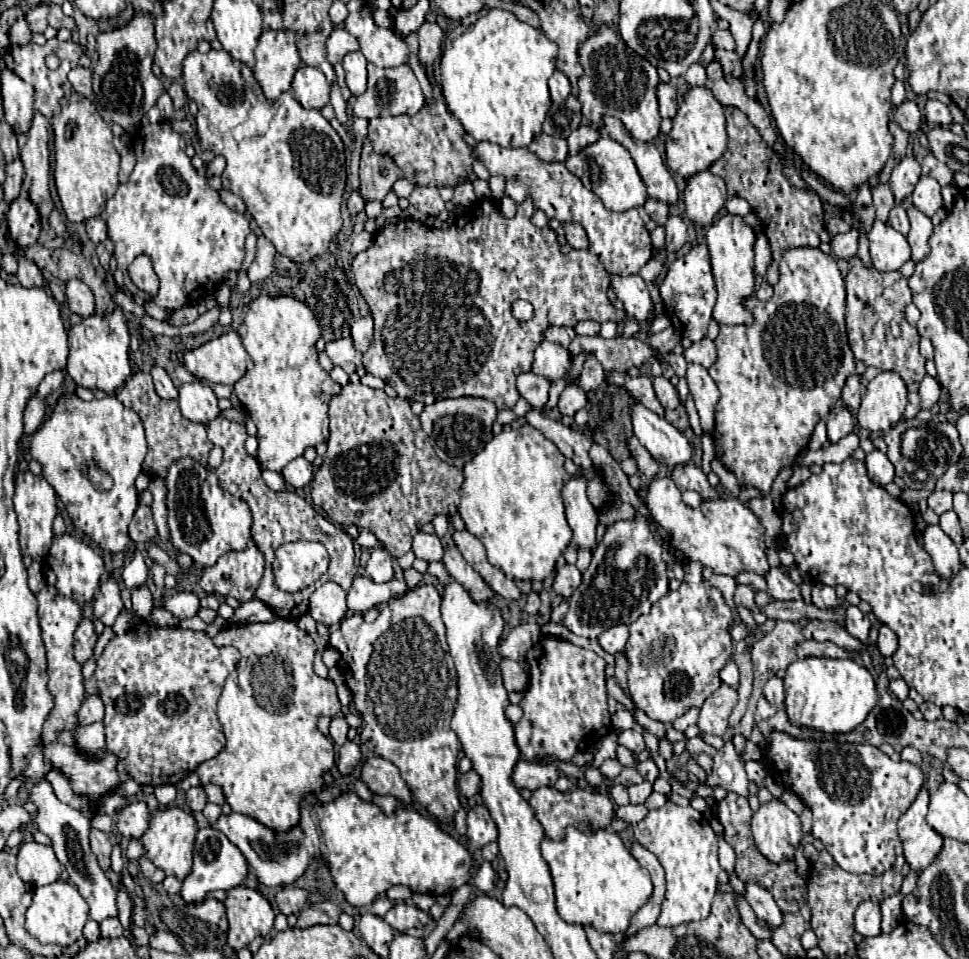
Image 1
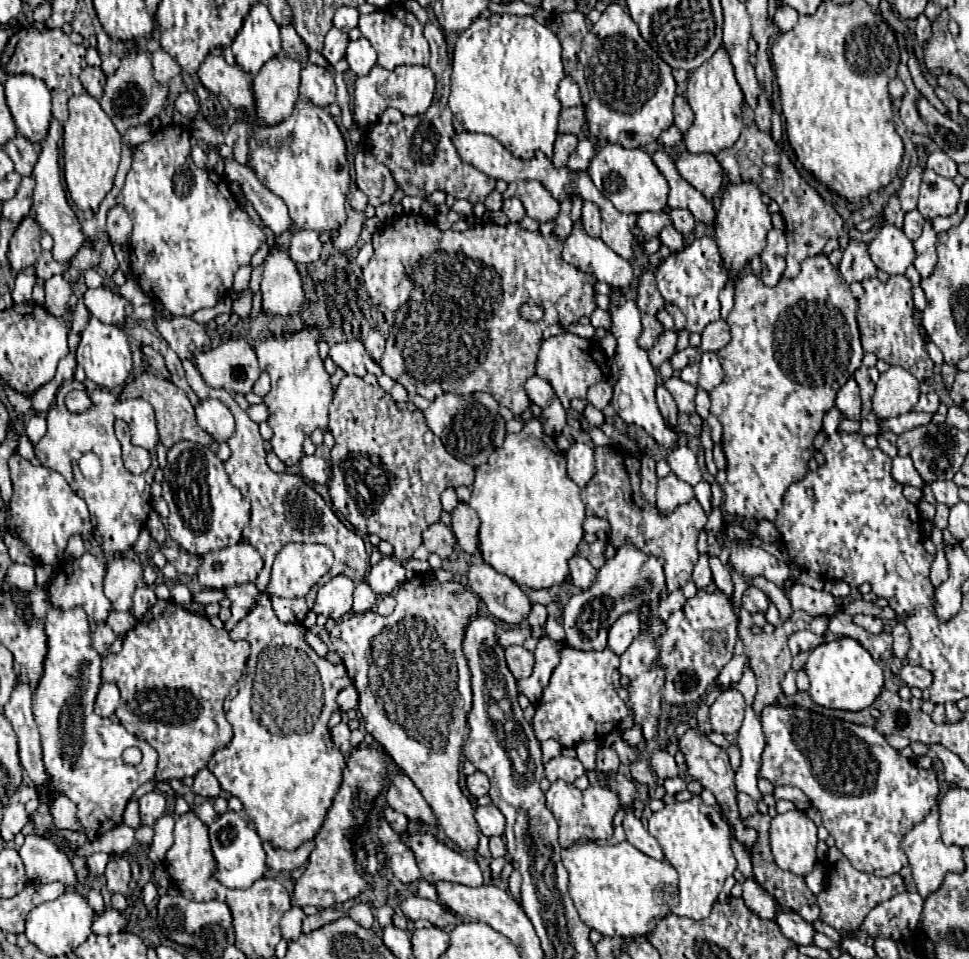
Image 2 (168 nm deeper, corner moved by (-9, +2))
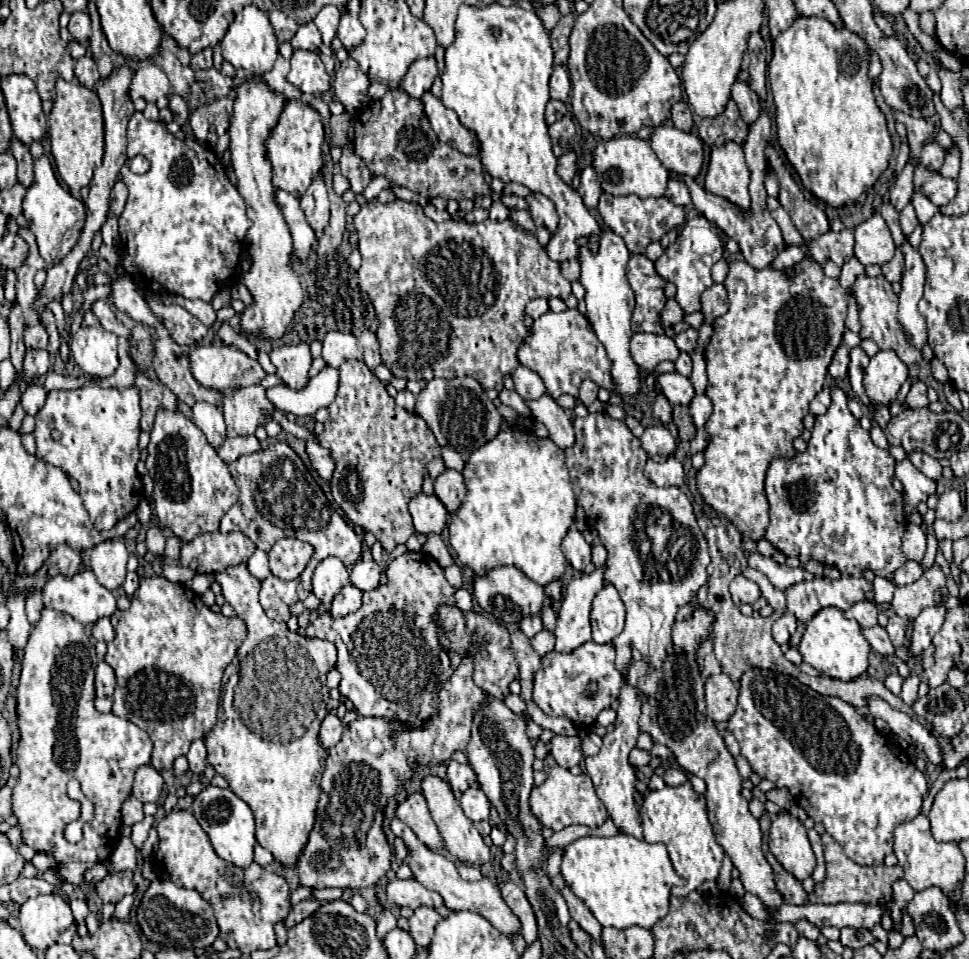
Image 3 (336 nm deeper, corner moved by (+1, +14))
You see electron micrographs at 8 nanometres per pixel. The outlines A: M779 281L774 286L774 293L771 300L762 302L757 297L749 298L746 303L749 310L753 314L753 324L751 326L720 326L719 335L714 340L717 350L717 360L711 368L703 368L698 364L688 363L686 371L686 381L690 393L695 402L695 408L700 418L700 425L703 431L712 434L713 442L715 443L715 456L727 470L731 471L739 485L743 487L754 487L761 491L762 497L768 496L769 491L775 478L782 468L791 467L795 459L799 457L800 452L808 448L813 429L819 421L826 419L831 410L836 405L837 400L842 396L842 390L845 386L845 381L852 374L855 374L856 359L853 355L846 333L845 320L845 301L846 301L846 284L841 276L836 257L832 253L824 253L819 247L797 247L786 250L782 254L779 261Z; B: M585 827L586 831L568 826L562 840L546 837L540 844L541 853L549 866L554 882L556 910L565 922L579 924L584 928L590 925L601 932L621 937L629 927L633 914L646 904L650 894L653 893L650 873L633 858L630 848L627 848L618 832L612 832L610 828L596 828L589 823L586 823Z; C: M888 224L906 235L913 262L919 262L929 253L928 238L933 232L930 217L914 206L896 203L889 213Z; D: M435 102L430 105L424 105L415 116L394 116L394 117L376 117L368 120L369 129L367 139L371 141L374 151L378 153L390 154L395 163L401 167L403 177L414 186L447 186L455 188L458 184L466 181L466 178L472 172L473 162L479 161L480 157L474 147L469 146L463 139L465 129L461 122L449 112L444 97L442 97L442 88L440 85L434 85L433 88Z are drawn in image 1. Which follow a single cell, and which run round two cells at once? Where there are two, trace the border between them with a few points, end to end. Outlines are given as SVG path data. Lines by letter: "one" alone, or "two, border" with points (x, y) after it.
A: two, border (708, 369), (708, 375), (719, 392), (719, 397), (714, 407), (714, 423), (711, 433)
B: one
C: two, border (906, 206), (905, 210), (909, 222), (909, 229), (906, 235)
D: one

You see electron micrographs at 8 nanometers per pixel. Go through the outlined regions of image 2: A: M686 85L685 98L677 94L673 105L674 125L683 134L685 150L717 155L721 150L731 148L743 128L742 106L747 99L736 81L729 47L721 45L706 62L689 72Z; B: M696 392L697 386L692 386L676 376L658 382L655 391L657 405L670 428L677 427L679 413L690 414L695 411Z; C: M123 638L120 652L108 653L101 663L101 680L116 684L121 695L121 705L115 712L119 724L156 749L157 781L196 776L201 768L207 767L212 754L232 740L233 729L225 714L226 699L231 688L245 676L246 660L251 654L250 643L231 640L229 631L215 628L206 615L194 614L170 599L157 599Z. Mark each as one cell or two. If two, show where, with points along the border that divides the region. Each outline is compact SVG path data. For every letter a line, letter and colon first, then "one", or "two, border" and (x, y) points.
A: two, border (685, 98), (693, 114), (693, 121), (684, 135)
B: two, border (662, 382), (662, 385), (673, 398), (679, 412)
C: one

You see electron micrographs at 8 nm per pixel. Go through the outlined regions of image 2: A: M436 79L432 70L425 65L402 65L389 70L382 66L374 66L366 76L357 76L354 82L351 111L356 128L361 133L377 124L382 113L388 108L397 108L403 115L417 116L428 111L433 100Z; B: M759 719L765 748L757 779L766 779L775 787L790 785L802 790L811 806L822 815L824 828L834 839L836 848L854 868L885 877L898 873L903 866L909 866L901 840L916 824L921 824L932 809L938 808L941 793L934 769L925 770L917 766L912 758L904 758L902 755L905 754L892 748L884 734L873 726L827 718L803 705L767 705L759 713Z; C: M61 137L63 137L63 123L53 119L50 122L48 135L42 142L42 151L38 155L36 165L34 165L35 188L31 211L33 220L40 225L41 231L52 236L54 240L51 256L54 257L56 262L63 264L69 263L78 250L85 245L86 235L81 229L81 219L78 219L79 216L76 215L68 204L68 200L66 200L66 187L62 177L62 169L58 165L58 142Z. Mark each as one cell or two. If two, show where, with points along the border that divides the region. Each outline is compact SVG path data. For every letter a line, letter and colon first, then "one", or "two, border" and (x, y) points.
A: one
B: one
C: one

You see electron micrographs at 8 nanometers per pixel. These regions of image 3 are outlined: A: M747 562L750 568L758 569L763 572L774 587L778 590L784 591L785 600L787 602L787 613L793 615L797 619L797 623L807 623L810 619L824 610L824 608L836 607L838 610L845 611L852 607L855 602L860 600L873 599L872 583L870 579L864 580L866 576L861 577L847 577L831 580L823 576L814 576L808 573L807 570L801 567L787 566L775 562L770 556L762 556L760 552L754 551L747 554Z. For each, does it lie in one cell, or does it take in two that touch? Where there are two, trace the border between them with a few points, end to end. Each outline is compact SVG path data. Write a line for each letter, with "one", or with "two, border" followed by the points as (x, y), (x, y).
A: two, border (814, 578), (802, 579), (799, 582), (793, 583), (784, 591)

